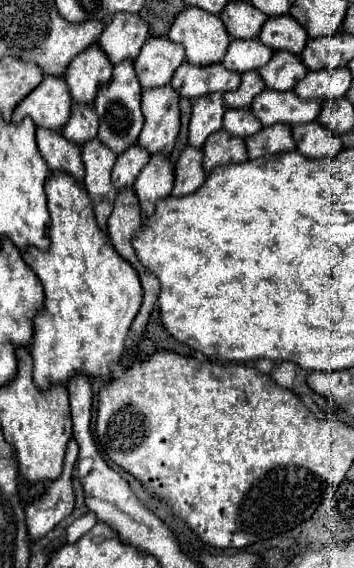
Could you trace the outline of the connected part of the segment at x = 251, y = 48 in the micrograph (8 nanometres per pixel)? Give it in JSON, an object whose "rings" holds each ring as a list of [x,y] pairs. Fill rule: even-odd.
{"rings":[[[233,40],[221,64],[231,72],[243,74],[265,66],[271,54],[273,52],[269,52],[269,48],[265,48],[259,40]]]}

